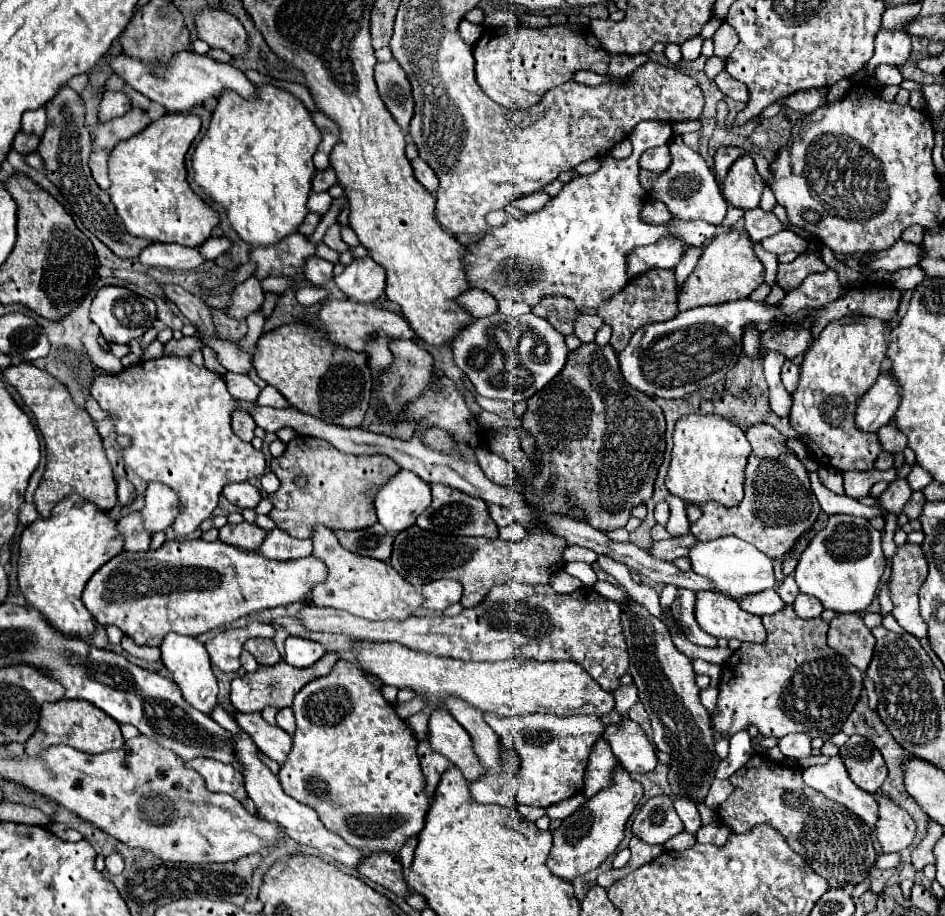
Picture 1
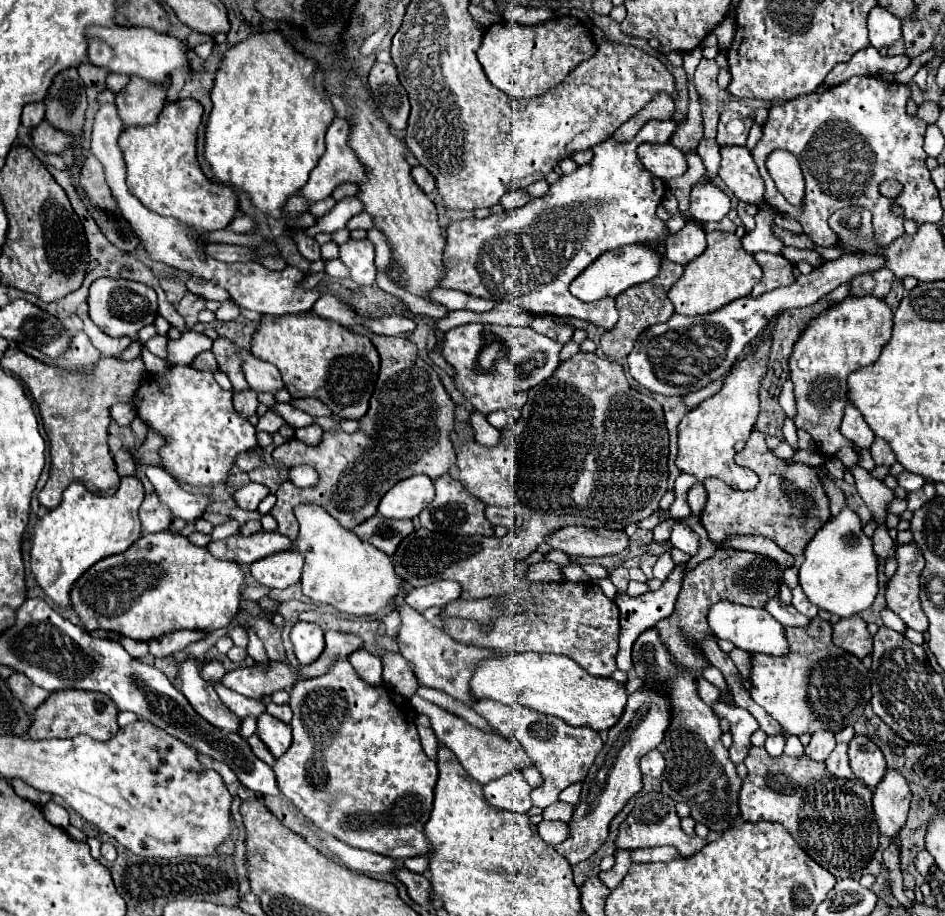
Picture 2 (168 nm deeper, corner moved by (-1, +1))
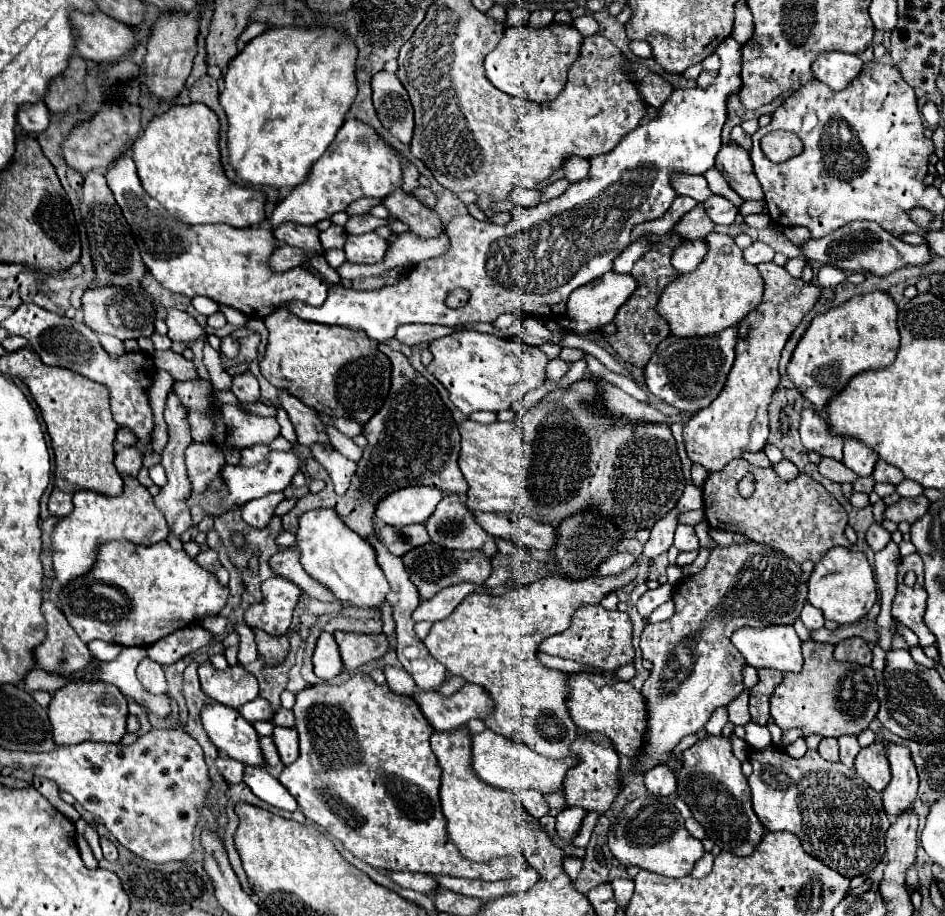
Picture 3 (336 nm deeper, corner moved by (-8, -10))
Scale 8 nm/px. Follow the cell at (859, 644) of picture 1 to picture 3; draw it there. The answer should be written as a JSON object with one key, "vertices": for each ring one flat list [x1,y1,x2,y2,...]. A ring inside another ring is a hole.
{"vertices":[[859,637,845,639,835,645,835,659,859,665,871,665,871,647]]}

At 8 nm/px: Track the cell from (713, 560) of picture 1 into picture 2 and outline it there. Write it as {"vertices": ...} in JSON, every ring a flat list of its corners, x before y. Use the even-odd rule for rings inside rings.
{"vertices":[[676,524,672,528,672,536,670,536,670,542,680,548,682,552,690,554,690,556,696,556,698,550,700,550,700,540,696,536,696,532,692,532,688,526,684,524]]}

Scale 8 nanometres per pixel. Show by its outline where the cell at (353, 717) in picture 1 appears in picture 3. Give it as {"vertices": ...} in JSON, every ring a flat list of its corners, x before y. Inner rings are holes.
{"vertices":[[357,673,341,685,321,683,303,689,297,693,293,713,301,753,295,763,281,771,279,781,297,799,305,817,337,837,357,859,379,871,415,871,483,881,509,879,527,869,521,853,487,863,475,863,465,857,461,861,459,849,449,841,447,821,439,805,441,767,429,747,433,727,411,697,397,695,387,685,375,683,369,673]]}

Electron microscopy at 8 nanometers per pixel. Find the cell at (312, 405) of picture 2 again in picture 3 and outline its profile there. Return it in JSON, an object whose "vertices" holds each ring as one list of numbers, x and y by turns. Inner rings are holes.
{"vertices":[[333,419,333,421,335,421,335,427,347,437,357,437,363,433,363,425,359,425,353,419]]}

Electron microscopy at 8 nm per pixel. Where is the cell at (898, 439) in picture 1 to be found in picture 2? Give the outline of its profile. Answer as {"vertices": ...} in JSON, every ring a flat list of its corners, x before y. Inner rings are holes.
{"vertices":[[878,436,874,438,874,444,872,444,872,458,876,464,884,464,884,466,892,466,896,462,896,454,890,448,890,444]]}

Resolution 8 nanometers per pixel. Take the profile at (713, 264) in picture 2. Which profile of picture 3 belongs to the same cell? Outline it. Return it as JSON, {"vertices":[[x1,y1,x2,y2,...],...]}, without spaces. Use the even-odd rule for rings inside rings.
{"vertices":[[709,233,709,251,693,273,673,279,659,297,657,313,669,323,673,337,705,337,739,325,763,297,763,279,755,265,745,263,741,249,729,235]]}

